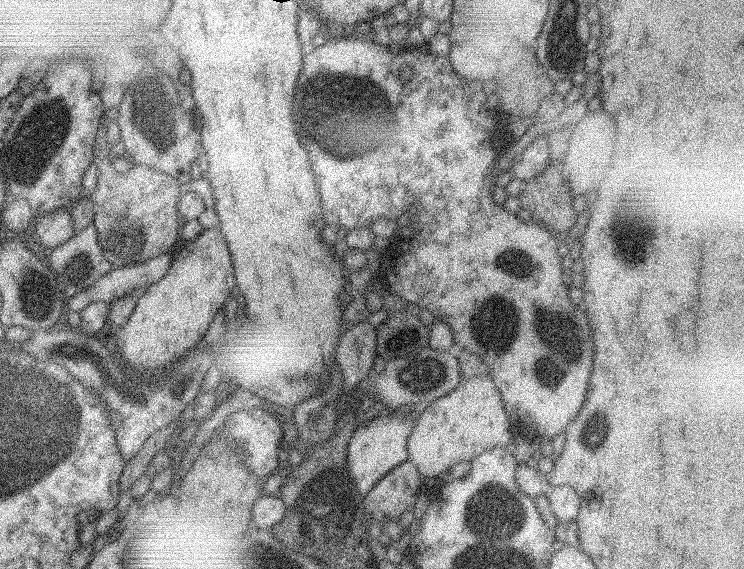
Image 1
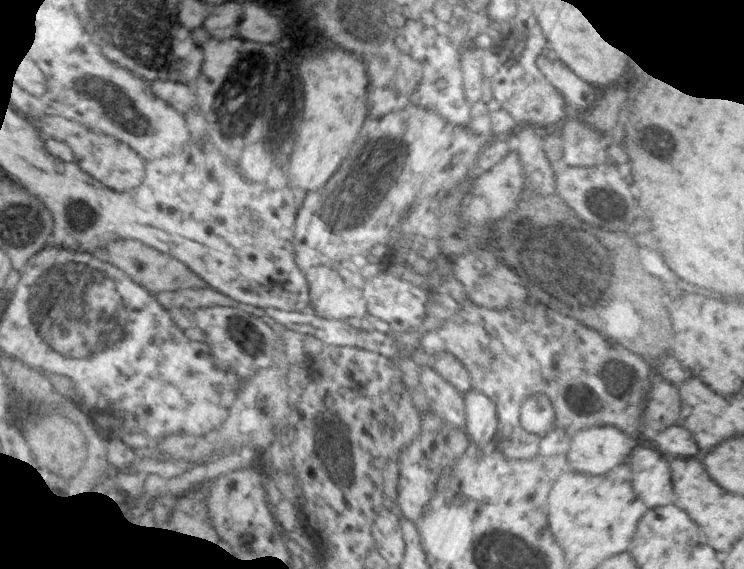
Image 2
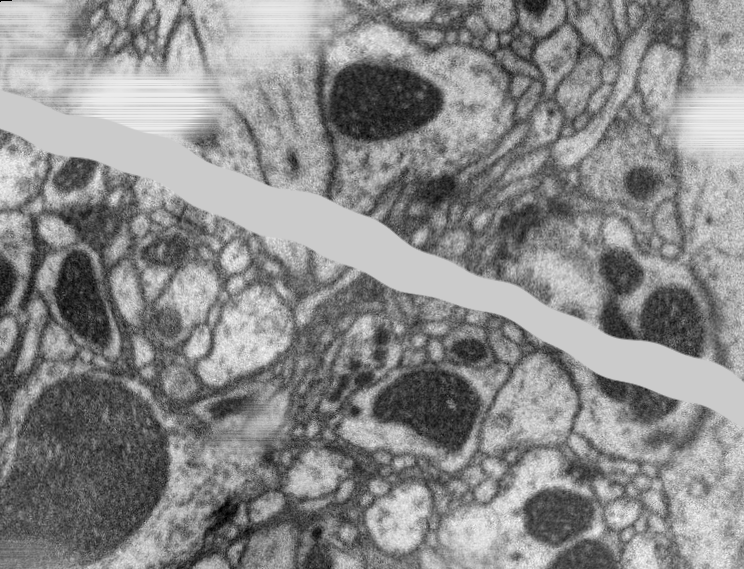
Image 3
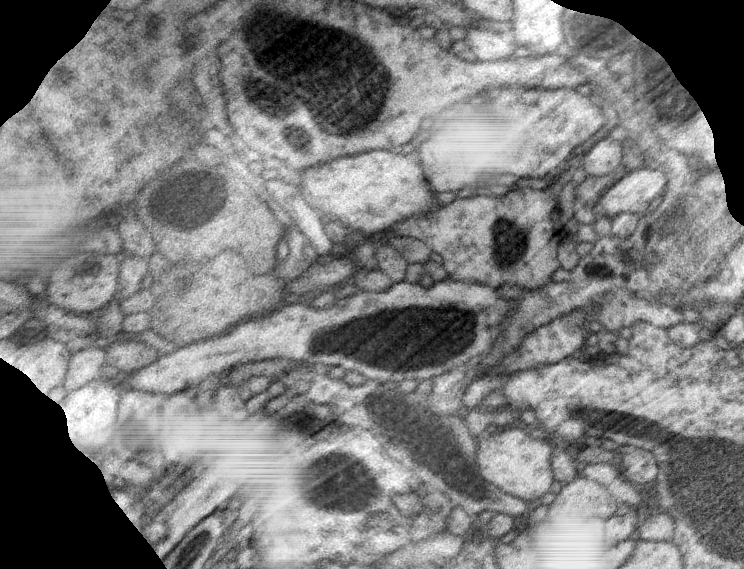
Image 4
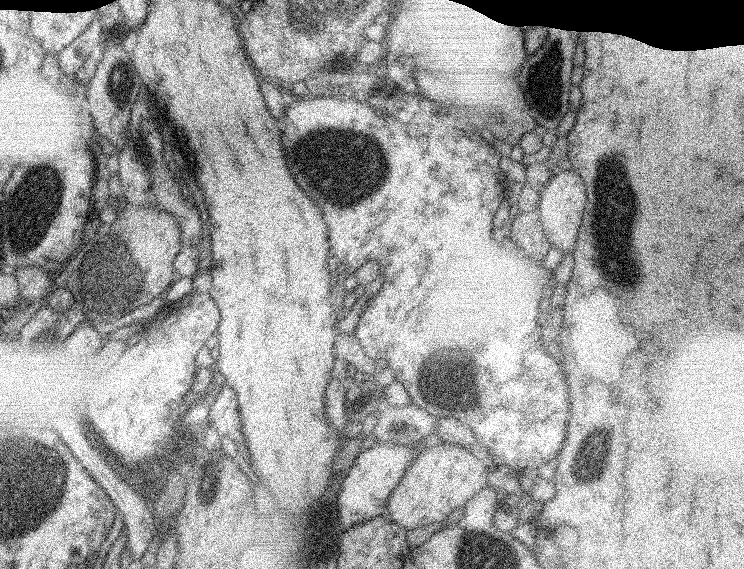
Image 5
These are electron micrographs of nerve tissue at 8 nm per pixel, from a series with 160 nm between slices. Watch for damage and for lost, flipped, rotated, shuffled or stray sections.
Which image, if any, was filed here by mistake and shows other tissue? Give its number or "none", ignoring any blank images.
2

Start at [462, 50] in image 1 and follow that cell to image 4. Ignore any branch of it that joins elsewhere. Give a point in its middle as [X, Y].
[129, 356]

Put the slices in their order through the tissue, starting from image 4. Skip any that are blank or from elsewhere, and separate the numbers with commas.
4, 3, 1, 5

